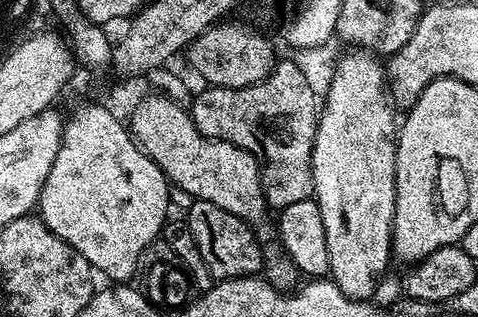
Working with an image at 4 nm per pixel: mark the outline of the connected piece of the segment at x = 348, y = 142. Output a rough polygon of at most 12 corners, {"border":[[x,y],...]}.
{"border":[[337,59],[312,148],[329,277],[373,299],[392,263],[388,75]]}

